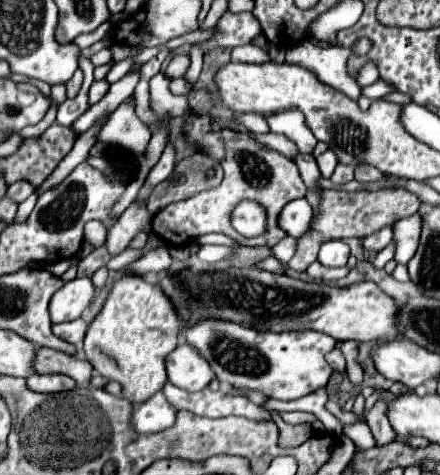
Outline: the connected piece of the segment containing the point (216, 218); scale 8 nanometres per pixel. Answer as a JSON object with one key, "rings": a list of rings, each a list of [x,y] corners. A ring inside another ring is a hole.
{"rings":[[[189,115],[185,121],[185,133],[187,133],[187,141],[191,141],[197,149],[205,149],[209,157],[217,157],[221,161],[225,177],[217,189],[203,191],[199,195],[193,195],[185,201],[171,203],[165,209],[161,209],[157,213],[155,235],[167,247],[185,245],[187,241],[193,241],[199,235],[207,235],[207,233],[225,233],[235,239],[235,229],[231,227],[231,213],[239,201],[253,199],[261,207],[265,207],[265,211],[269,213],[269,225],[261,237],[243,239],[241,243],[243,245],[267,245],[267,247],[273,247],[275,243],[279,243],[285,237],[285,231],[281,231],[277,225],[279,211],[283,209],[285,203],[305,197],[305,183],[299,175],[297,165],[285,155],[251,139],[249,133],[239,133],[229,127],[213,131],[211,115]]]}

